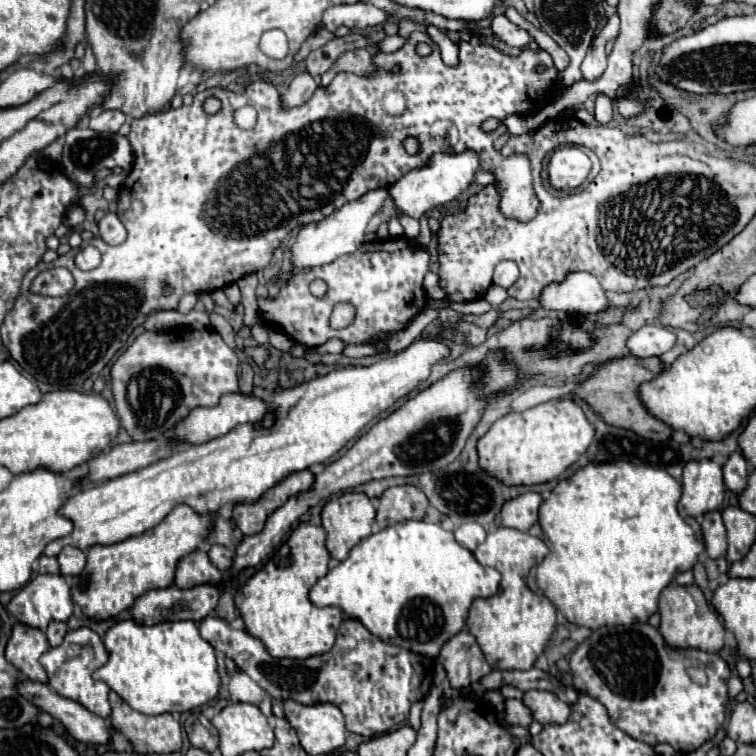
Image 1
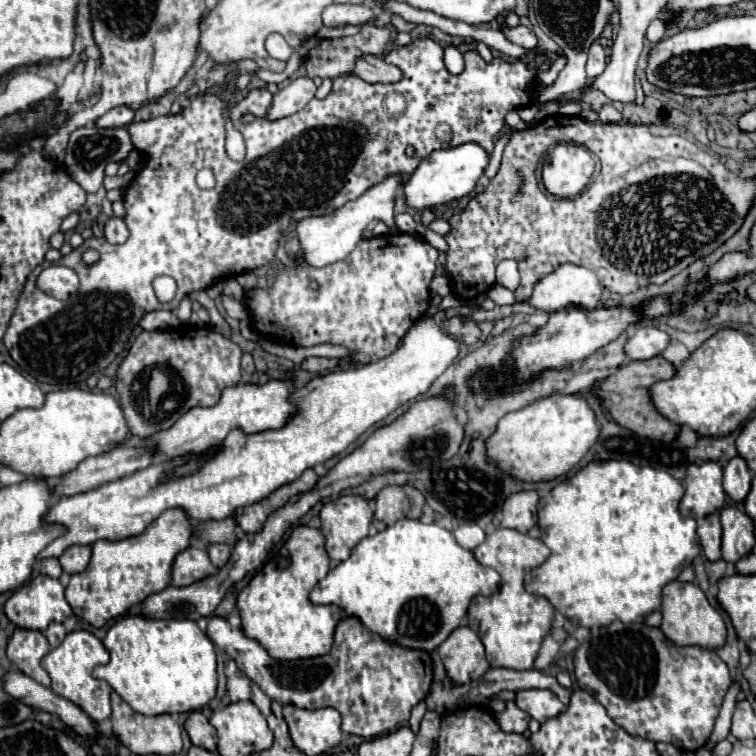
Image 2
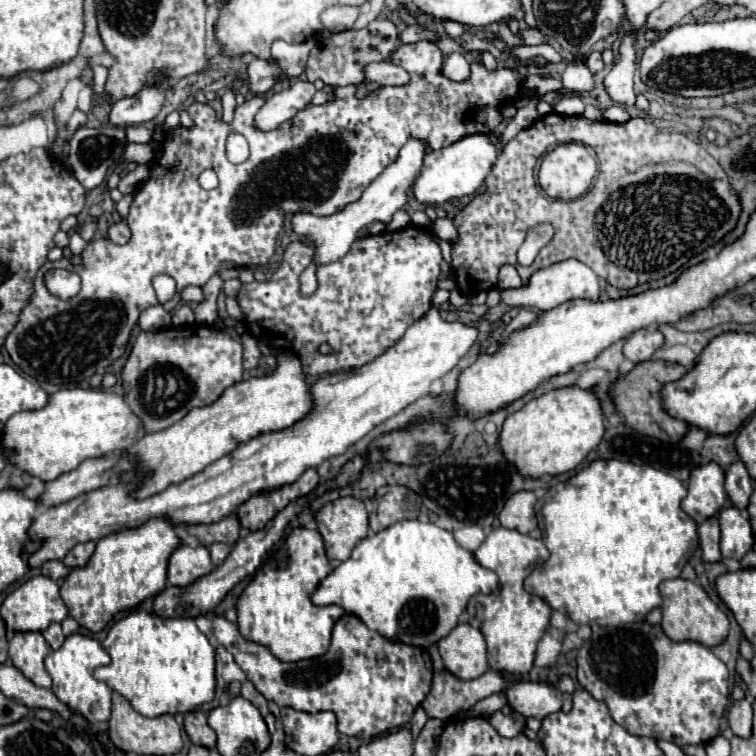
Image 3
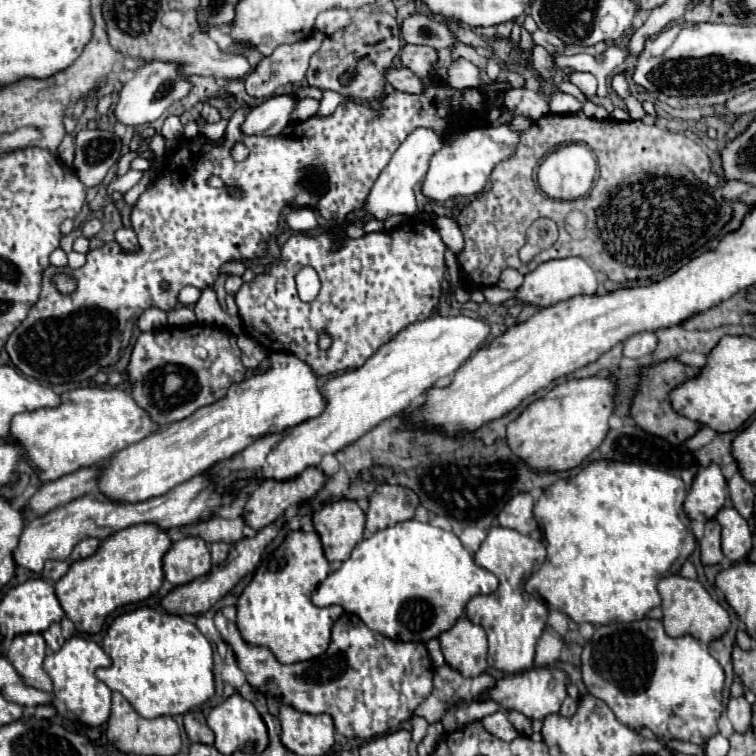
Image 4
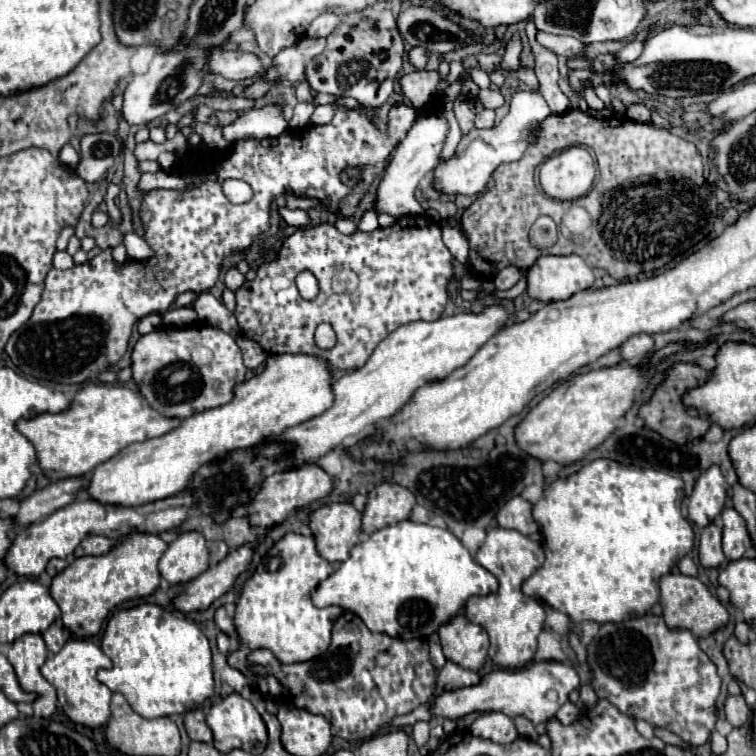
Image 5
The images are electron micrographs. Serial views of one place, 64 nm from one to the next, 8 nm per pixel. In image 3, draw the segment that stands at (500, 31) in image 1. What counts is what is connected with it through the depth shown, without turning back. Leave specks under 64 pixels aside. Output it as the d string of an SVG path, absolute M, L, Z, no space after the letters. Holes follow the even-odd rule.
M528 28L528 30L520 32L518 36L520 36L520 38L522 38L522 42L524 42L524 44L528 44L528 46L532 46L532 44L544 44L544 42L546 42L544 34L542 34L540 30L534 30L534 28Z

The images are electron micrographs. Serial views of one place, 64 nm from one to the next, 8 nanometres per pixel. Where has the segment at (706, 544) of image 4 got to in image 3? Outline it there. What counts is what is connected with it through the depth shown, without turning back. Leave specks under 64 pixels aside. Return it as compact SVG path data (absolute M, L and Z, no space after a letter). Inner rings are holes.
M712 516L704 520L698 528L700 534L700 548L702 548L702 560L704 562L718 562L722 560L720 556L720 526L718 518Z

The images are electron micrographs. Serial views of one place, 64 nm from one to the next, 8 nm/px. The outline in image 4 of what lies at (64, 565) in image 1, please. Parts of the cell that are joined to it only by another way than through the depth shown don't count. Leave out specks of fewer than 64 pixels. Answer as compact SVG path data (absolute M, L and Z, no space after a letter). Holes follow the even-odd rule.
M88 538L88 540L82 540L80 544L76 544L76 548L72 550L70 554L70 562L76 562L76 560L82 560L82 558L88 558L96 552L100 540L98 538Z

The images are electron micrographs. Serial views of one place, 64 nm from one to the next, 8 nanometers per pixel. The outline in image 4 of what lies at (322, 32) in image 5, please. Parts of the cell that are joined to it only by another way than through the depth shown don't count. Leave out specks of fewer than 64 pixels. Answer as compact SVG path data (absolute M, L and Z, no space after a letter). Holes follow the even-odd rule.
M332 8L332 10L322 12L322 14L316 18L316 30L318 30L318 32L324 32L326 36L330 36L332 32L336 32L336 30L340 30L340 28L346 28L350 22L352 22L350 10Z

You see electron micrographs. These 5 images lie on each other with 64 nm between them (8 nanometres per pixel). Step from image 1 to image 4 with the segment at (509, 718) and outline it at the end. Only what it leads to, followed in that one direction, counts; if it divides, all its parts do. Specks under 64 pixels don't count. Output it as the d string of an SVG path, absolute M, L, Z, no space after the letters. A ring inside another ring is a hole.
M502 710L496 712L496 714L490 714L486 718L482 718L482 724L484 724L484 728L488 732L492 732L500 740L510 742L510 740L514 740L518 736L518 730L510 724L510 720L506 718L506 714Z

